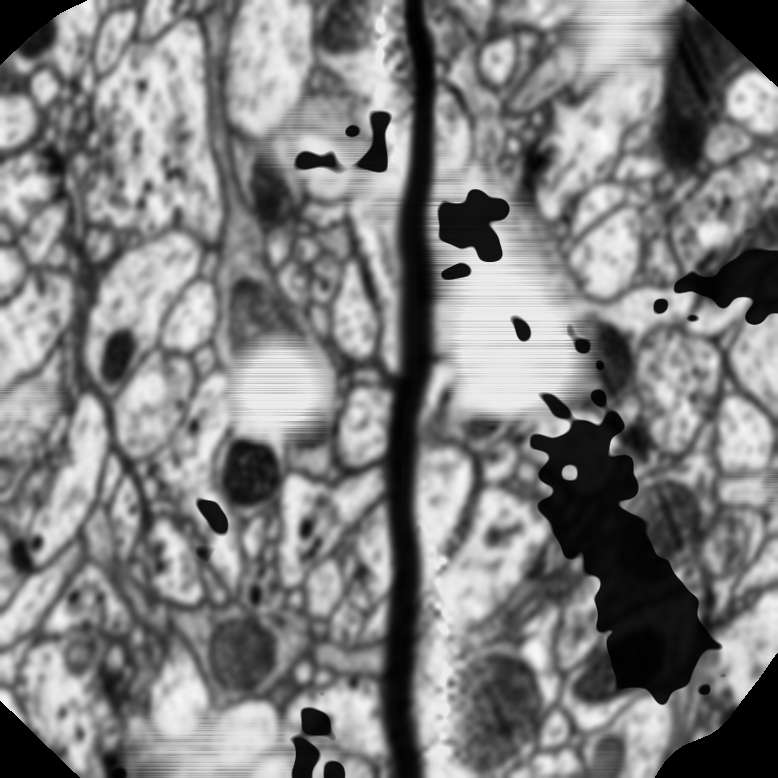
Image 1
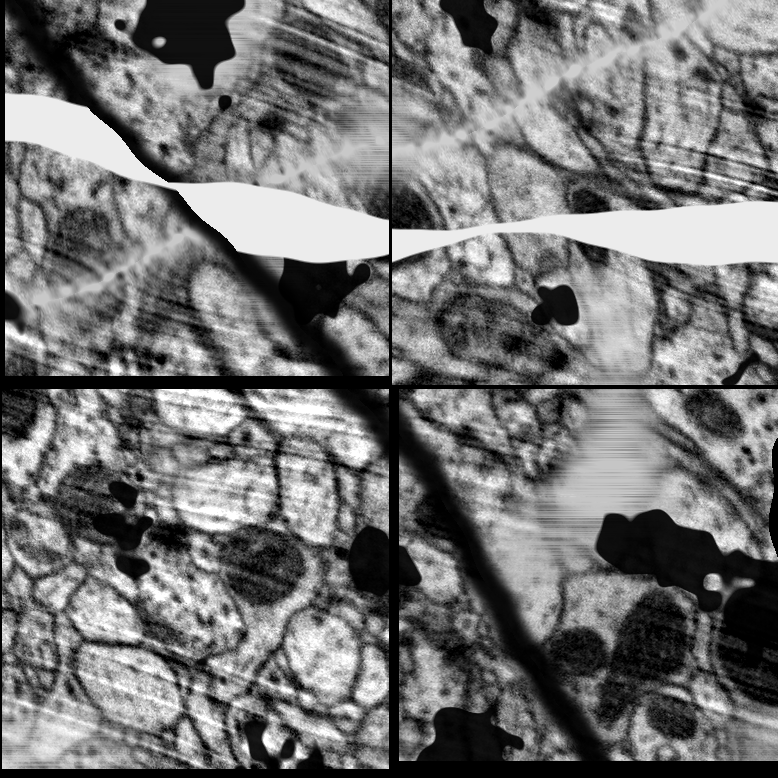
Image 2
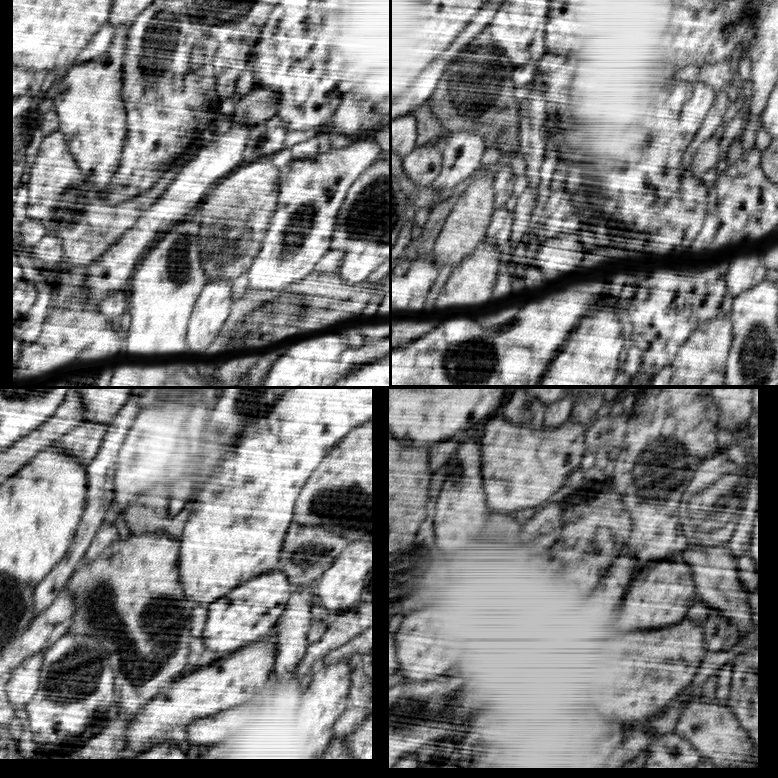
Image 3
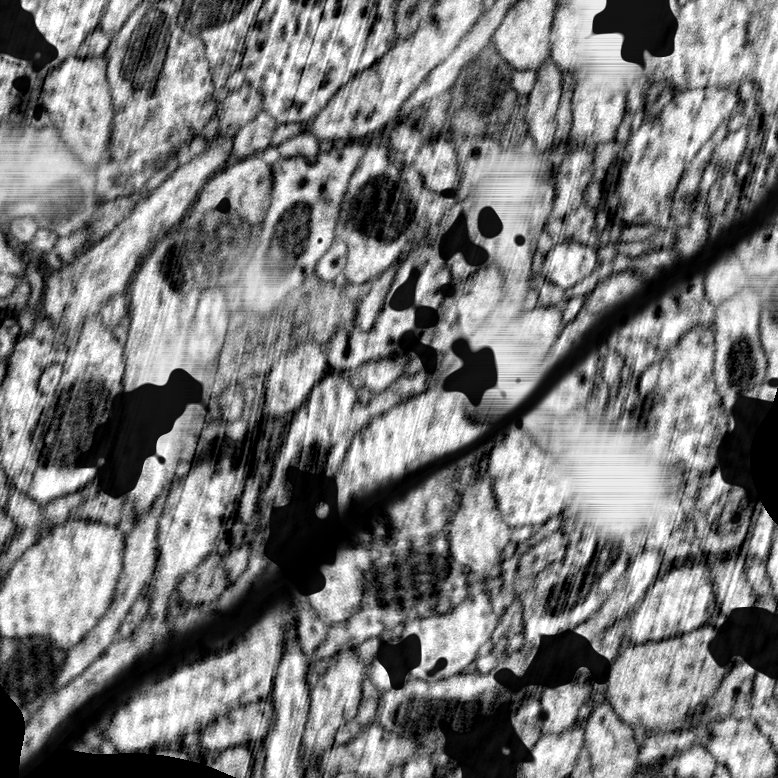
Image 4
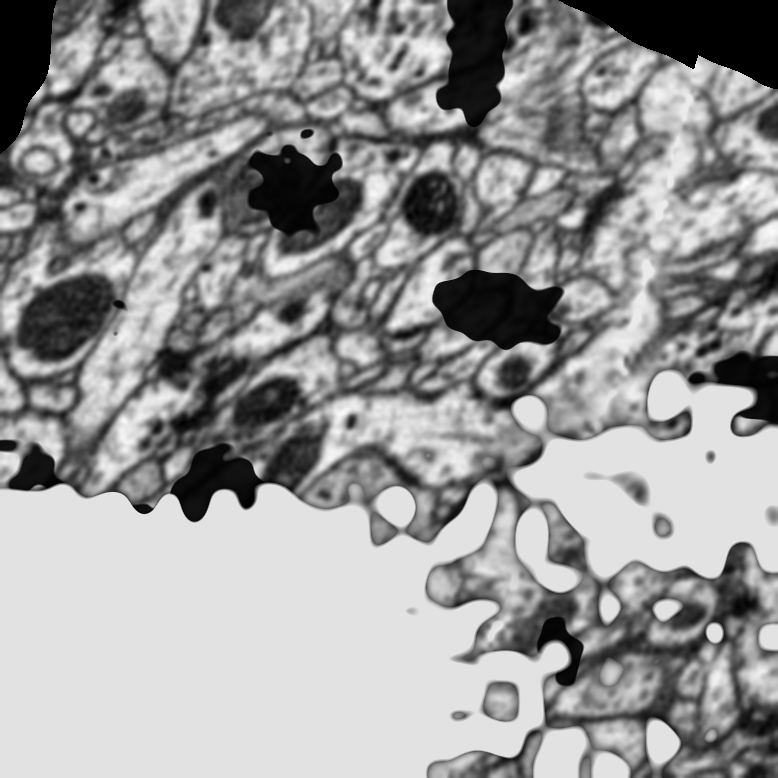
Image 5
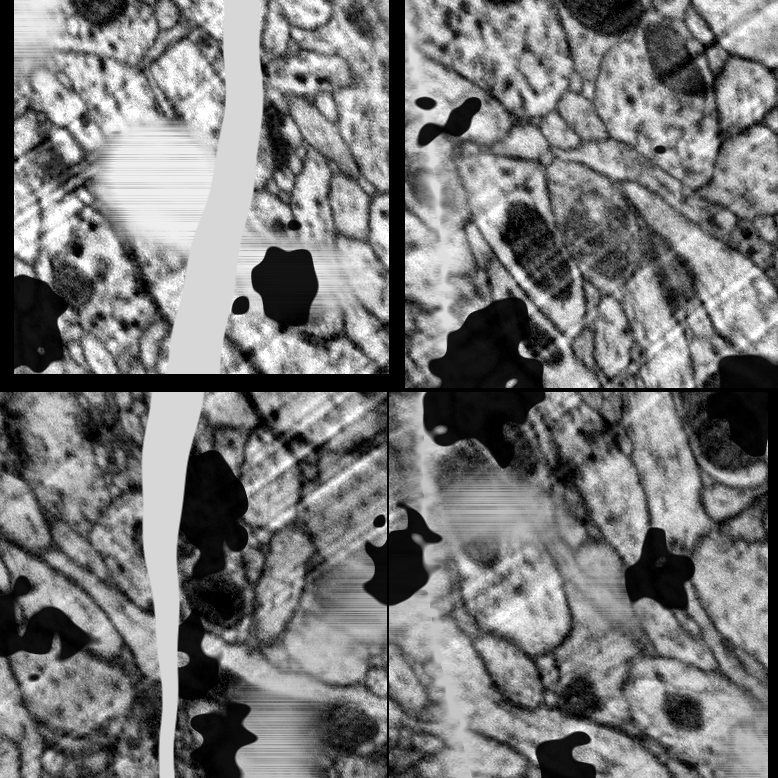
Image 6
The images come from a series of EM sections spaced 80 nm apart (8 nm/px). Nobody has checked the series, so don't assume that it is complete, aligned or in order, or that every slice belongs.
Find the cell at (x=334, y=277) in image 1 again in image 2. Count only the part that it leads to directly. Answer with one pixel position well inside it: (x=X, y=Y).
(x=520, y=418)

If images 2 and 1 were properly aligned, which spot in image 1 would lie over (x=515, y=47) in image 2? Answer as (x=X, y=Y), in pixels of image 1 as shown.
(x=63, y=531)

